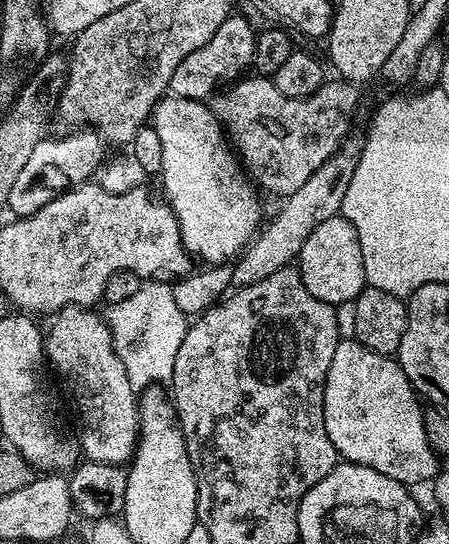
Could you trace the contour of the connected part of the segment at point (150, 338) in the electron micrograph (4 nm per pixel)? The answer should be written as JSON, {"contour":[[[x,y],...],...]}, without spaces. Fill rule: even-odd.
{"contour":[[[144,282],[125,301],[117,301],[106,308],[107,328],[115,342],[117,357],[129,373],[129,385],[137,393],[152,385],[170,384],[173,377],[173,361],[177,361],[177,349],[185,341],[189,316],[181,311],[173,297],[171,283]]]}

